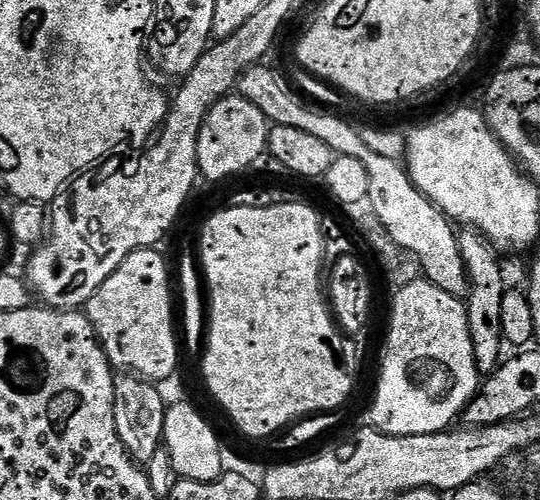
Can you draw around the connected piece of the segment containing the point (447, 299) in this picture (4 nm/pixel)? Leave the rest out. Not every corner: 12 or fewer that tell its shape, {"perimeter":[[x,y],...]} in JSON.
{"perimeter":[[398,288],[374,430],[448,430],[481,390],[464,300]]}

